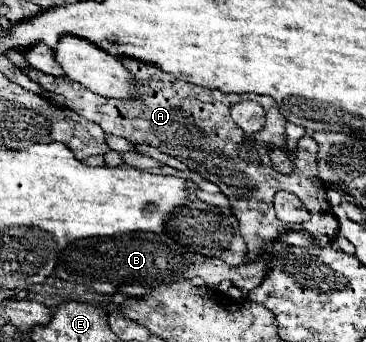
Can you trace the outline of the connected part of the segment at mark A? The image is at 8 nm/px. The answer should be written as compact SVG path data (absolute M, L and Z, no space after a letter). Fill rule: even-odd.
M119 57L119 59L127 67L127 71L131 71L133 81L135 81L135 97L131 99L107 99L107 97L91 93L81 83L75 83L67 77L47 75L35 67L23 67L21 71L31 81L39 83L43 89L63 95L71 111L83 115L85 119L93 123L99 123L105 133L123 137L131 143L149 145L149 147L159 149L161 153L173 155L179 161L183 161L191 171L199 173L203 179L219 185L219 189L231 199L231 207L239 221L241 235L247 243L249 261L257 257L257 249L263 247L267 239L277 237L285 229L291 229L291 225L281 223L275 215L273 197L277 191L295 193L299 199L302 199L303 206L309 212L313 212L311 221L295 225L295 229L303 229L311 233L319 245L333 241L333 237L337 235L339 223L333 213L326 213L326 209L331 208L325 205L325 183L317 177L317 143L313 139L299 139L299 153L289 155L293 159L295 173L281 175L273 169L271 163L267 163L271 149L287 151L285 119L279 113L277 103L271 97L255 95L255 99L265 107L265 125L257 135L253 135L255 145L261 151L263 165L249 165L245 161L239 161L237 157L241 131L229 115L231 95L225 95L219 89L191 87L189 83L183 83L175 79L173 75L161 71L153 63L143 63L131 57Z

